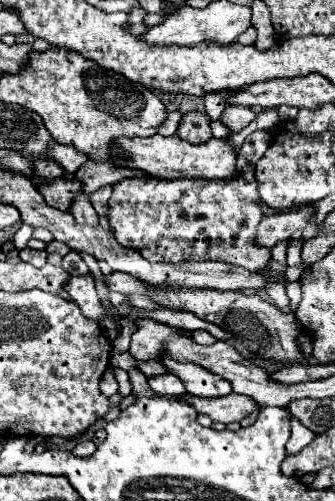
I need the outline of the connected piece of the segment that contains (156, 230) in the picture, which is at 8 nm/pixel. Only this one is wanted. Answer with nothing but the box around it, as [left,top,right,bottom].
[108,130,270,272]

